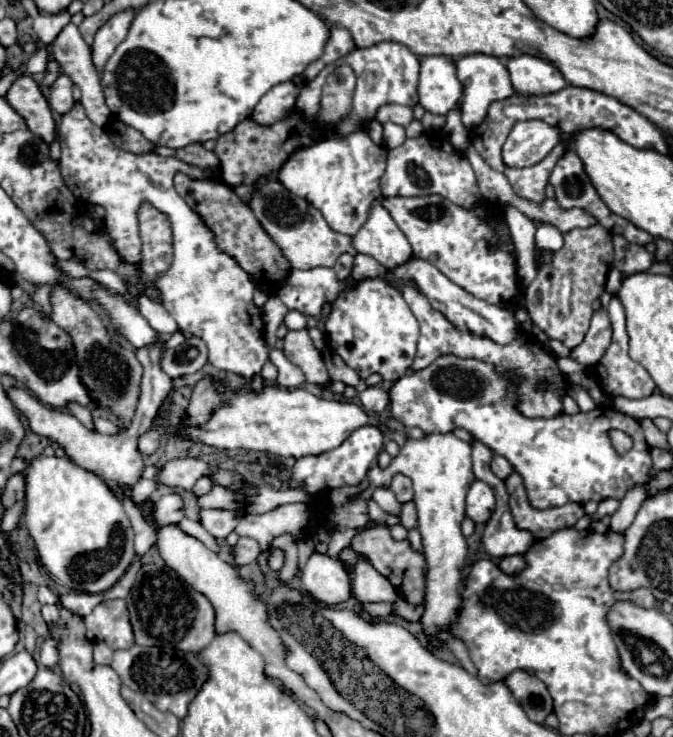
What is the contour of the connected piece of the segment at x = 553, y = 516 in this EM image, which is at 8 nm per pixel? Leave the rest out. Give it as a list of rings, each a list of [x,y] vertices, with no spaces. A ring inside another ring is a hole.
[[[512,473],[506,479],[506,487],[510,493],[510,509],[516,525],[520,529],[532,531],[536,539],[546,539],[554,531],[572,527],[580,517],[584,517],[584,509],[578,503],[552,507],[548,511],[534,509],[526,497],[526,489],[518,473]]]

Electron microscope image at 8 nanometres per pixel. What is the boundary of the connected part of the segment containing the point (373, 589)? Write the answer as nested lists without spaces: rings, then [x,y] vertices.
[[[358,555],[358,565],[352,575],[352,591],[358,601],[382,601],[396,603],[398,595],[394,587],[384,579],[362,555]]]

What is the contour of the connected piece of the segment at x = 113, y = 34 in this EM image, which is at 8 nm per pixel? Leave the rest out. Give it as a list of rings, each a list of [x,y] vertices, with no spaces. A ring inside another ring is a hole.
[[[134,11],[116,13],[94,35],[94,43],[92,43],[90,49],[92,49],[92,63],[94,63],[94,67],[96,67],[98,73],[102,73],[104,63],[110,59],[112,51],[126,39],[128,27],[130,27],[132,19],[134,19]]]

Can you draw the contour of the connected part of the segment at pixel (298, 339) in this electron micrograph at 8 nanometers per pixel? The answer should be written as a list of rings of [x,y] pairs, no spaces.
[[[306,329],[288,331],[288,335],[284,337],[284,355],[288,357],[288,361],[292,361],[304,371],[308,383],[326,385],[330,381],[324,359],[320,357],[320,351],[312,345]]]

